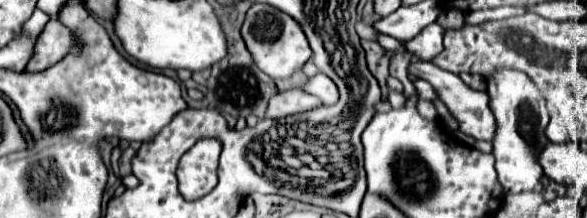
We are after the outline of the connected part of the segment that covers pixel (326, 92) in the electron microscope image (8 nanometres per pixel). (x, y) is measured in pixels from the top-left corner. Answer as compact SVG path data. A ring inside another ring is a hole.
M318 73L318 75L310 77L310 81L306 83L304 91L310 93L310 95L316 95L316 97L322 99L326 105L334 105L334 103L338 103L338 99L340 99L340 93L338 93L336 83L334 83L330 77L326 77L324 73Z

